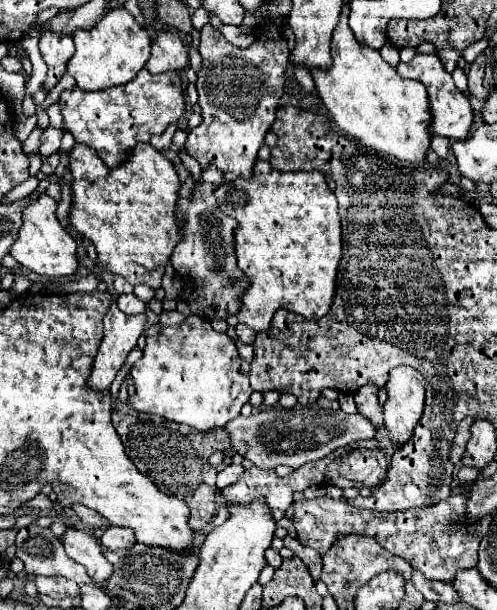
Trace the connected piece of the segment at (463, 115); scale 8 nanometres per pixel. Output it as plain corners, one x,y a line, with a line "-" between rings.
416,54
412,58
412,62
400,62
396,70
402,78
414,78
426,86
428,100
430,100
430,114
432,114
432,122
428,126
430,134
438,134
438,136
446,136
446,138
454,138
454,140
464,140
468,136
470,126
472,126
470,100
454,86
452,76
444,70
438,56

